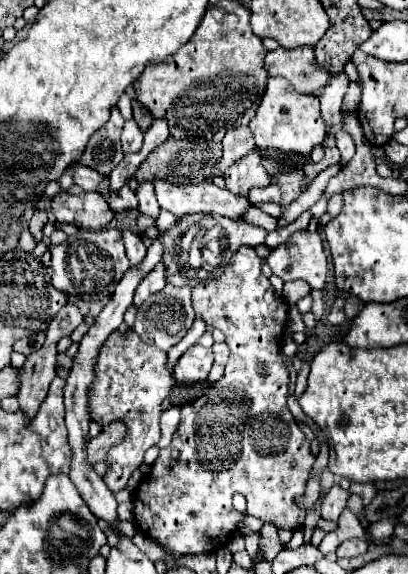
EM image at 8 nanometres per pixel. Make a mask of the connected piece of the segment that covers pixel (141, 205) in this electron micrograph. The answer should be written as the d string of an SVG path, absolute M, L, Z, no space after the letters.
M144 182L138 186L138 212L140 214L146 214L146 216L152 216L152 218L158 218L160 214L160 206L156 202L156 194L154 194L154 186Z

